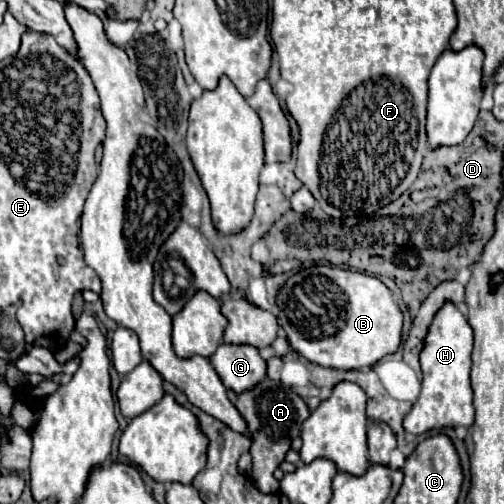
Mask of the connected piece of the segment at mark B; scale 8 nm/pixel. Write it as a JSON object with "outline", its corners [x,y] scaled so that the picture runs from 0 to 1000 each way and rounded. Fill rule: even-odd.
{"outline":[[[623,526],[615,534],[599,534],[595,542],[579,546],[560,577],[552,581],[552,637],[571,665],[571,681],[587,692],[599,708],[639,728],[663,732],[714,732],[742,724],[762,704],[786,700],[798,677],[798,617],[778,593],[774,573],[738,546],[651,530],[651,526]]]}

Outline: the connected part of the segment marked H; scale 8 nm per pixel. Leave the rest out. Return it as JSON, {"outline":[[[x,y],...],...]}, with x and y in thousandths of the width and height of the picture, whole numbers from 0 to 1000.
{"outline":[[[885,597],[861,625],[841,669],[841,688],[833,700],[833,724],[841,740],[837,780],[829,796],[817,804],[817,815],[802,827],[802,851],[810,859],[829,863],[865,847],[937,843],[940,808],[933,764],[933,728],[937,728],[933,700],[937,700],[937,649],[913,621],[913,613],[897,597]]]}

